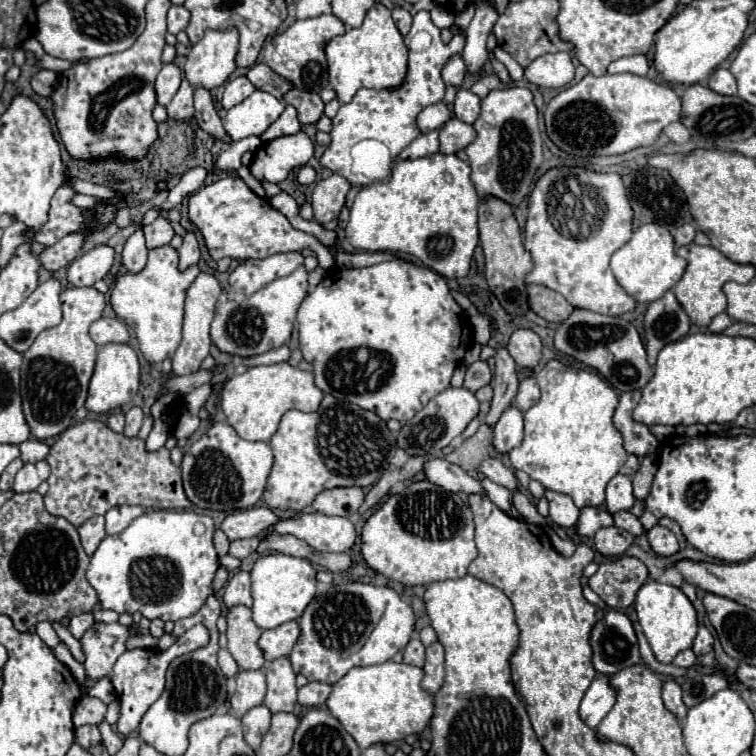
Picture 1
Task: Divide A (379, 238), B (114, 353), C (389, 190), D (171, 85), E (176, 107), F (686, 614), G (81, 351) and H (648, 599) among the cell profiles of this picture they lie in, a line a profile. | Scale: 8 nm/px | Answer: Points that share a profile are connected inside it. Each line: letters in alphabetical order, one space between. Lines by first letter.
A C
B
D
E
F H
G

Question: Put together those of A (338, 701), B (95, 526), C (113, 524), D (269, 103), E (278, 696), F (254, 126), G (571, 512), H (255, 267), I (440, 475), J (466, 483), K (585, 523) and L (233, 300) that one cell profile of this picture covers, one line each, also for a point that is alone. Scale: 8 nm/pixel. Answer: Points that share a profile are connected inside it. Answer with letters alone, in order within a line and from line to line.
A
B
C
D F
E
G
H L
I J
K

